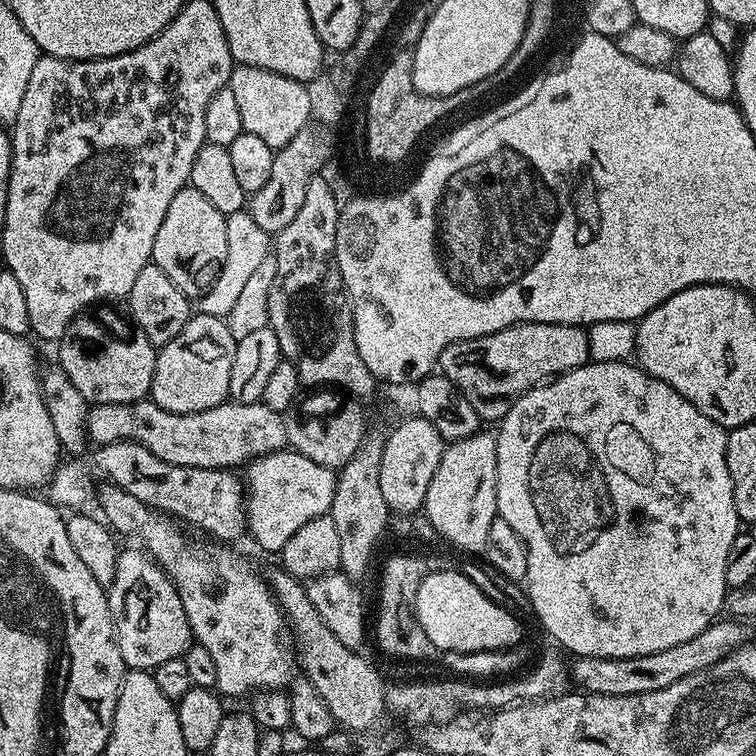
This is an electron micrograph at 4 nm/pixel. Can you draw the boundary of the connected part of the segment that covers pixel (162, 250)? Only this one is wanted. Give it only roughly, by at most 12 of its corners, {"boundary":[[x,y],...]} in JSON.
{"boundary":[[198,189],[174,194],[151,263],[190,298],[227,257],[227,222]]}

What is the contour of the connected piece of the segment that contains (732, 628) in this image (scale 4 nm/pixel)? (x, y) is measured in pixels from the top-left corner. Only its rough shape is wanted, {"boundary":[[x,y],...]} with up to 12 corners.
{"boundary":[[717,619],[654,654],[577,656],[571,683],[594,696],[666,690],[744,647]]}

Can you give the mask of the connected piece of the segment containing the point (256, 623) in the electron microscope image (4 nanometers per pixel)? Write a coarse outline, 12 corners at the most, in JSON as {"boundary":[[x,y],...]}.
{"boundary":[[111,482],[103,519],[172,577],[221,697],[298,656],[267,579]]}

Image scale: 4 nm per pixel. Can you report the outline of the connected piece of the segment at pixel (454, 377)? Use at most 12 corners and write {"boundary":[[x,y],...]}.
{"boundary":[[579,324],[459,340],[439,371],[481,421],[592,360]]}

